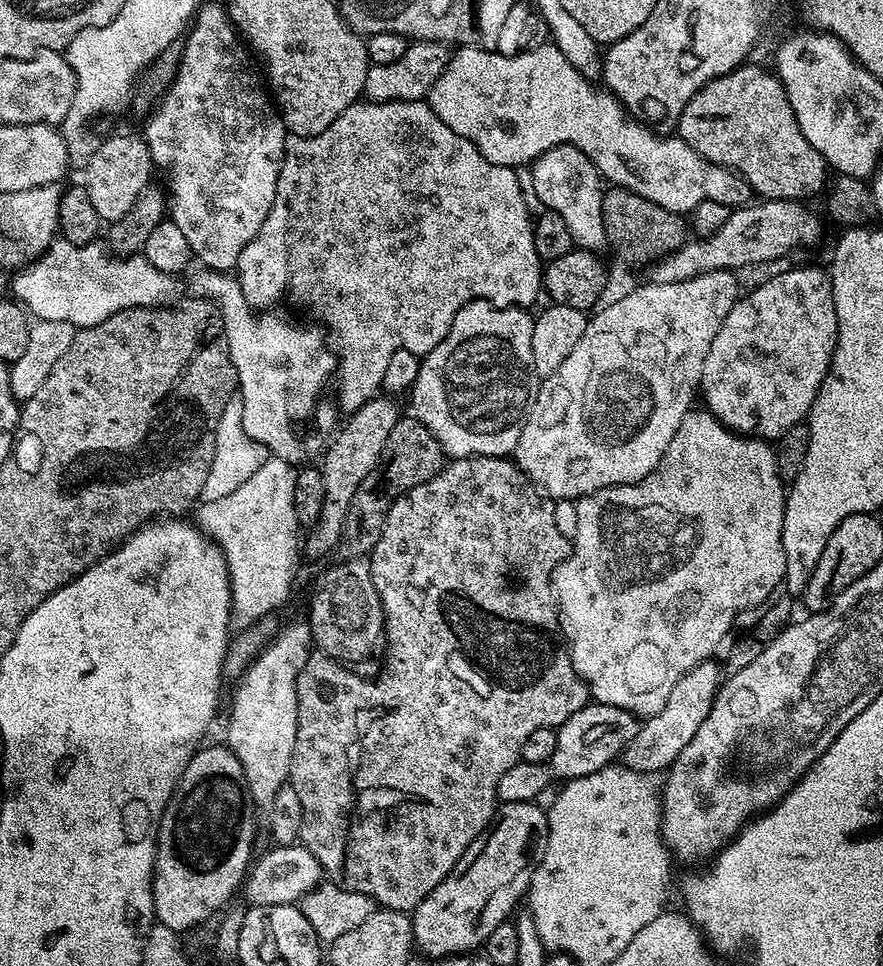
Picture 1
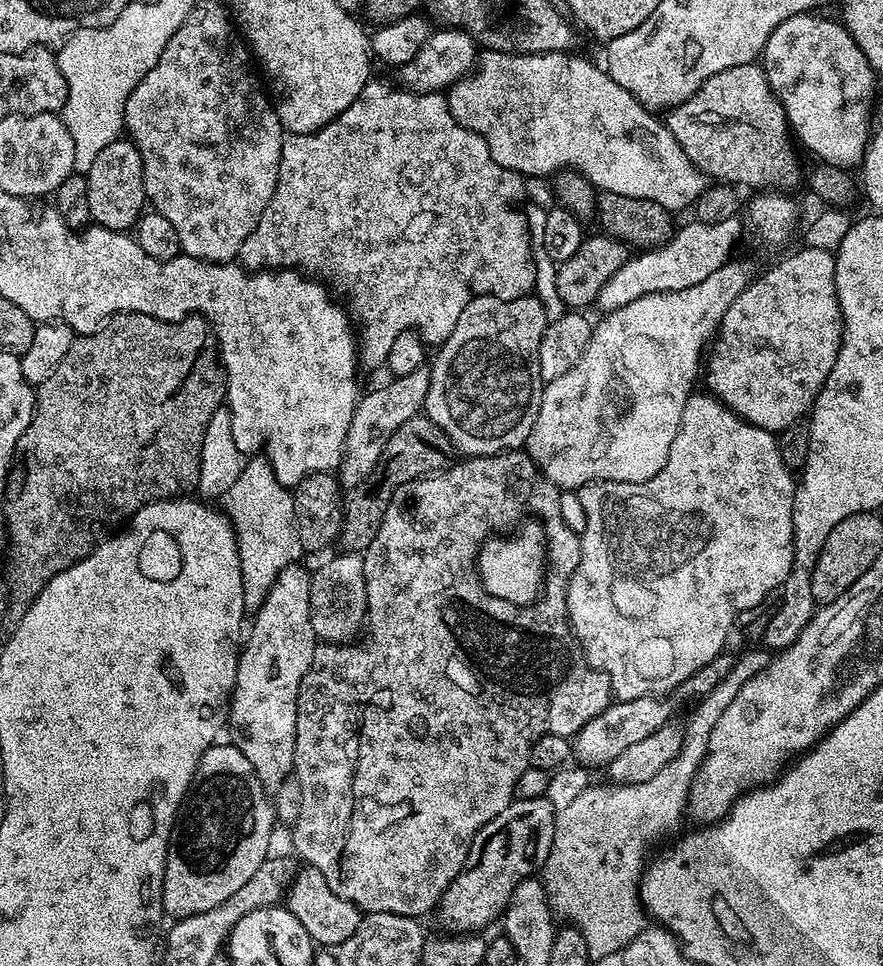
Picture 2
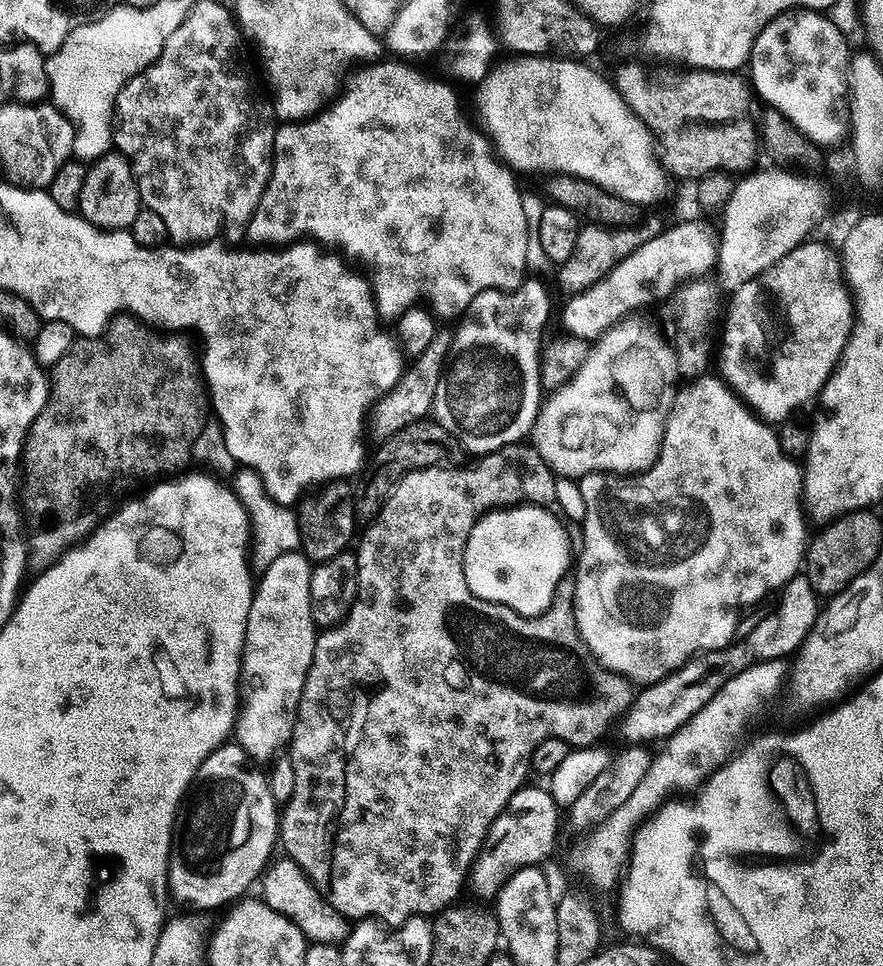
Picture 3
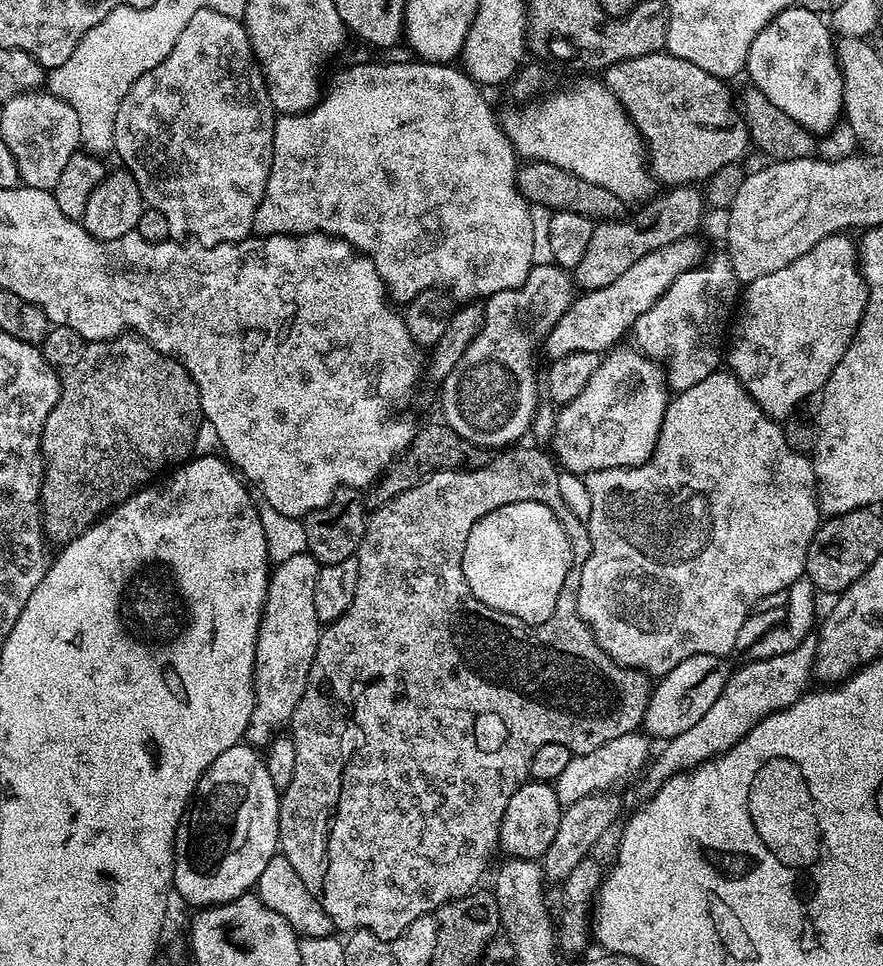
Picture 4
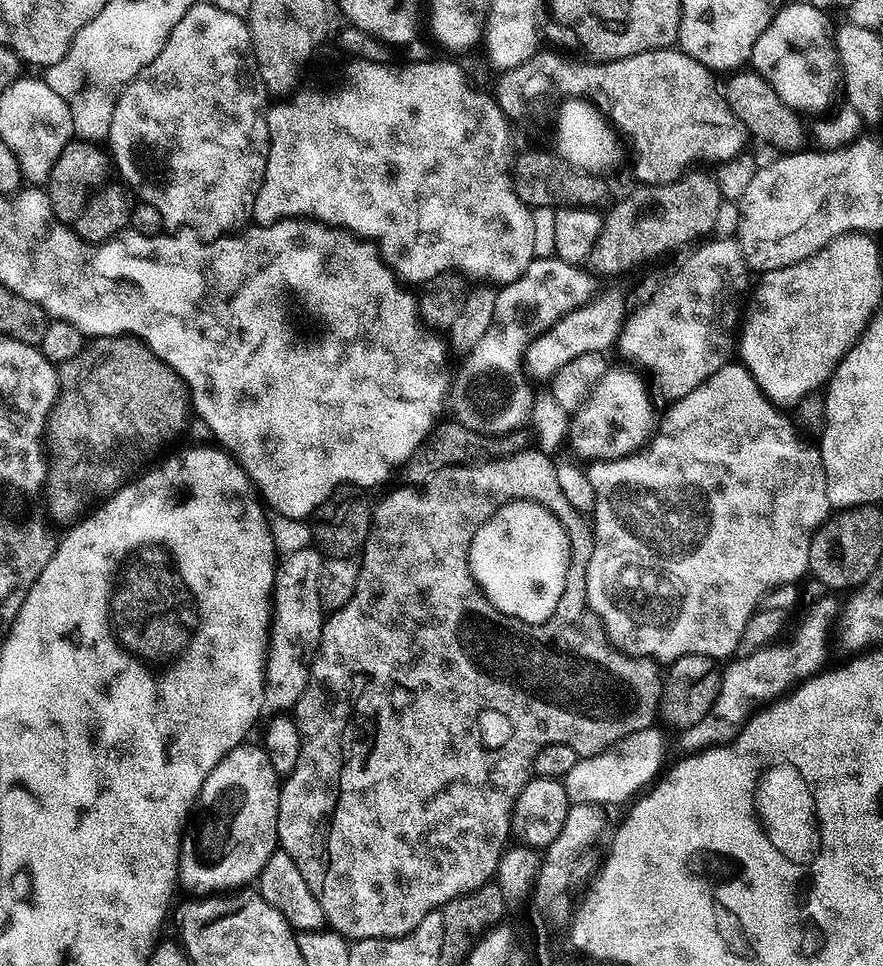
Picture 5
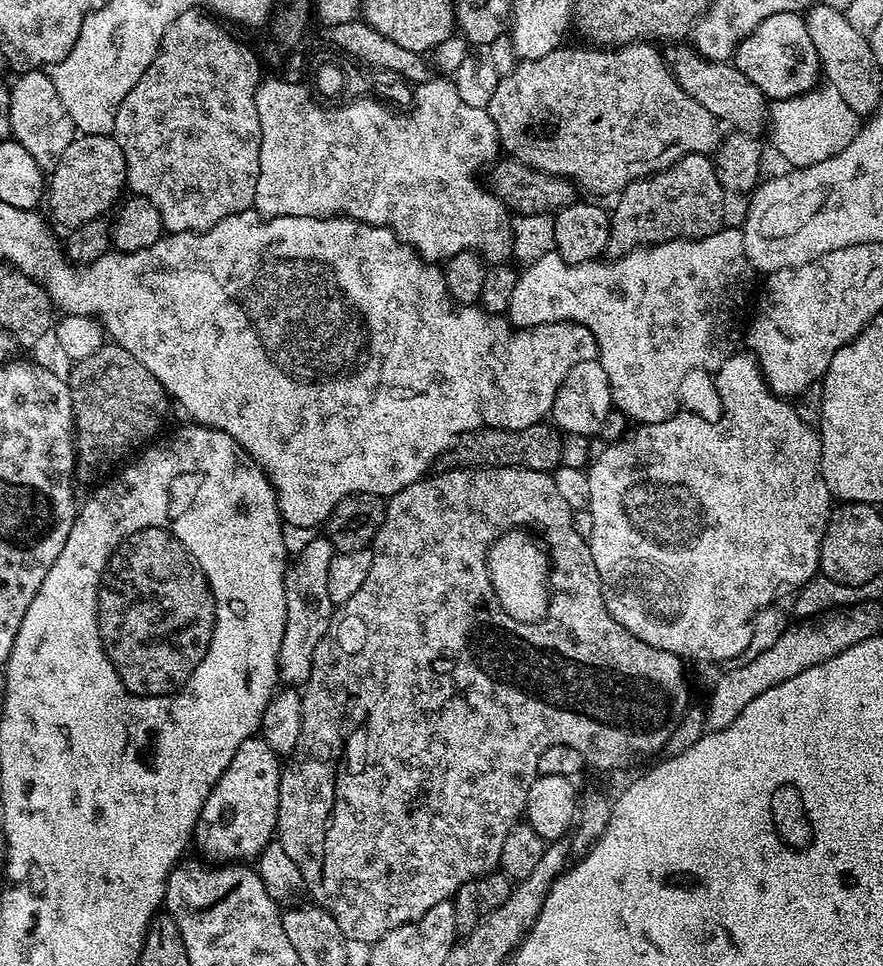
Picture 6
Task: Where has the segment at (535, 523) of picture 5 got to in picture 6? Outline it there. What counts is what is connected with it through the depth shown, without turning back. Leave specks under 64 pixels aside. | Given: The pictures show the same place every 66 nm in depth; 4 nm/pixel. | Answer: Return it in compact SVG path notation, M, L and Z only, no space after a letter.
M512 529L488 550L488 573L500 608L514 621L534 624L547 616L550 599L550 560L539 544L526 533Z

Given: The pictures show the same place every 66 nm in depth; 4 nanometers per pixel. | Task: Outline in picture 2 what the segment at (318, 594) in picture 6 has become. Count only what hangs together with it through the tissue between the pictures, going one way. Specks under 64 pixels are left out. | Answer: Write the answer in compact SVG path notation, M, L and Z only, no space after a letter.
M291 563L274 578L274 584L266 594L265 601L262 602L259 609L254 612L251 617L252 633L248 636L248 641L243 641L242 647L238 652L236 662L236 681L232 687L232 695L228 705L227 727L232 727L231 743L236 745L238 750L242 750L242 754L246 754L246 762L250 762L250 766L256 775L256 783L265 790L275 790L282 784L283 780L293 775L292 763L294 762L294 742L296 741L296 723L298 722L298 690L302 686L302 678L306 678L306 670L310 670L310 662L314 658L314 650L317 646L316 635L314 634L314 626L310 626L310 582L312 581L312 572L303 568L303 563Z

